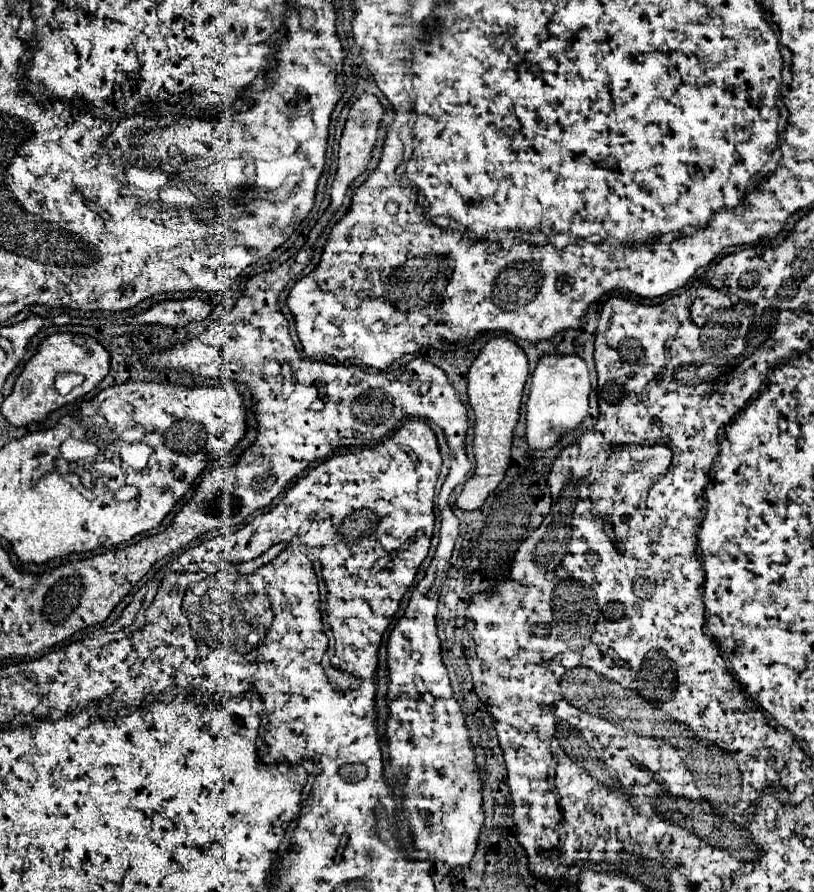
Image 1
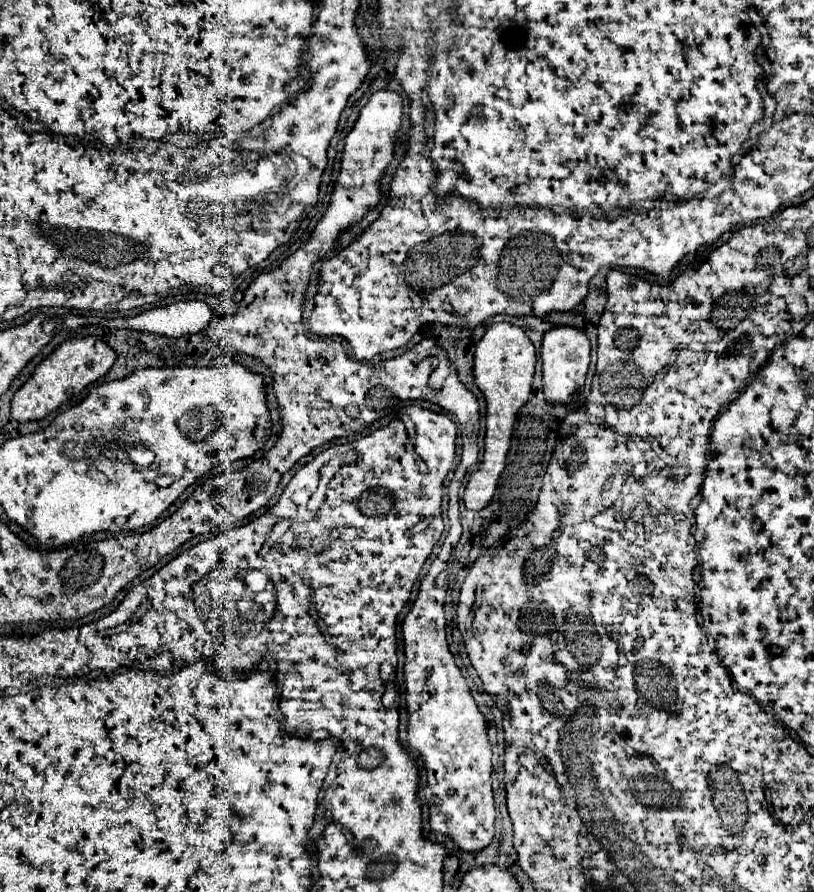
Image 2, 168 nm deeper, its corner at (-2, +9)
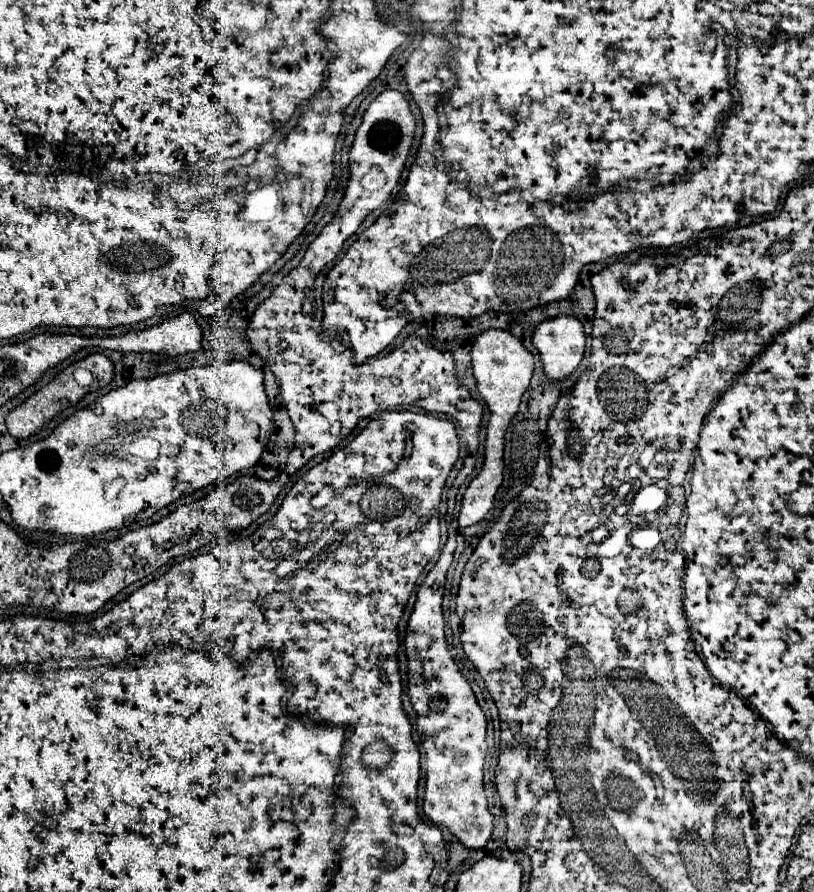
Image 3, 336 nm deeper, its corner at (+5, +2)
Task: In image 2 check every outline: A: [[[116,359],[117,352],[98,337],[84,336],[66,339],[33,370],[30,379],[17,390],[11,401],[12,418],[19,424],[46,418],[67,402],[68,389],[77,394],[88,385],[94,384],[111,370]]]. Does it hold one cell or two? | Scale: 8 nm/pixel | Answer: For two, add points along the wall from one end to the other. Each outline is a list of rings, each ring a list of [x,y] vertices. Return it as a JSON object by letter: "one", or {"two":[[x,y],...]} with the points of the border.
{"A":"one"}

